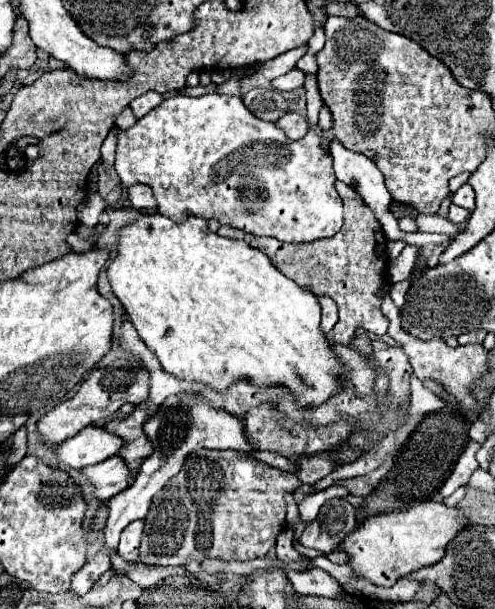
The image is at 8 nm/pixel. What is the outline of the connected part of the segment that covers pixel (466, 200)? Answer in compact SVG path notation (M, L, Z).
M464 183L456 193L452 193L452 203L472 211L474 209L474 191L472 191L472 187L468 187L468 183Z

